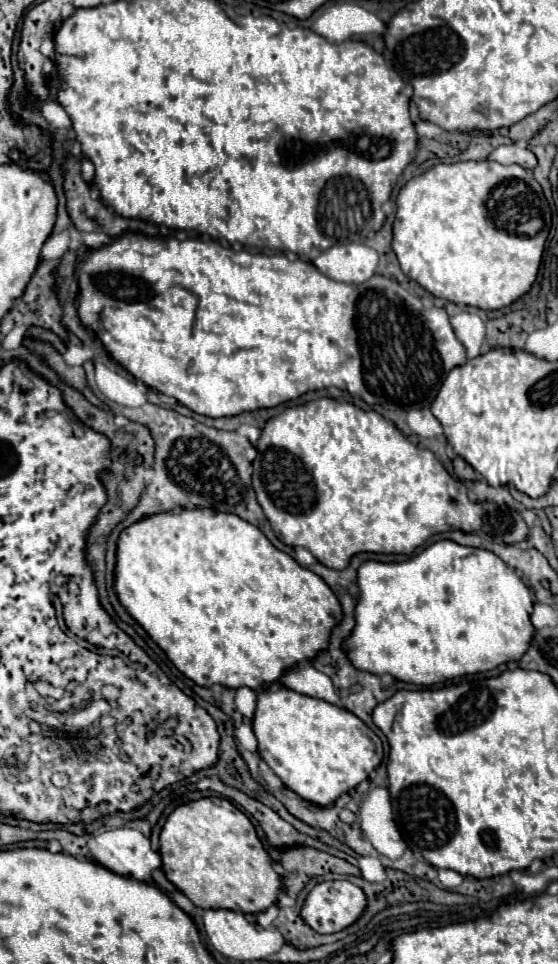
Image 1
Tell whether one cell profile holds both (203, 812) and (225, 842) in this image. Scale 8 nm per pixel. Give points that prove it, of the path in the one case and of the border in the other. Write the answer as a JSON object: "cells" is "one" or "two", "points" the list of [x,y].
{"cells":"one","points":[[218,830]]}

